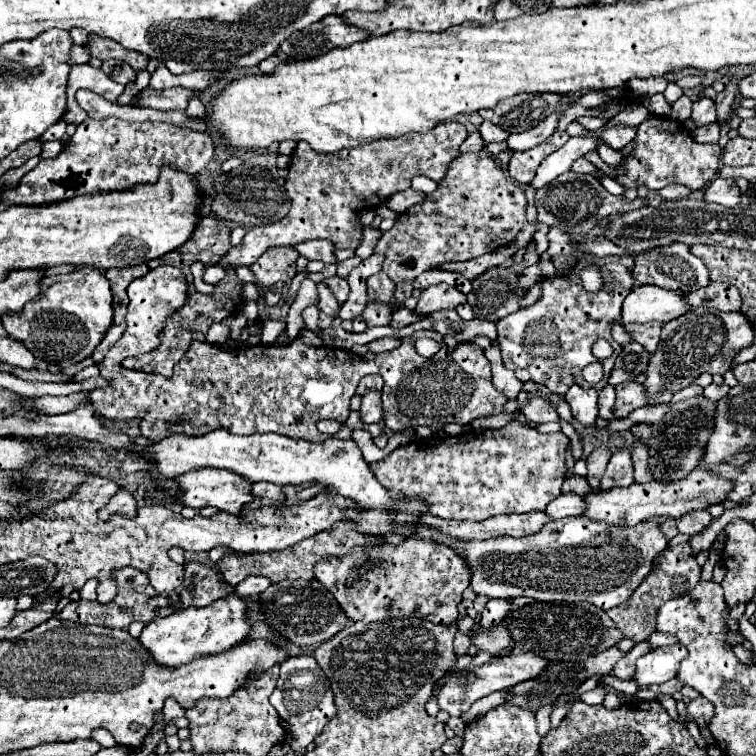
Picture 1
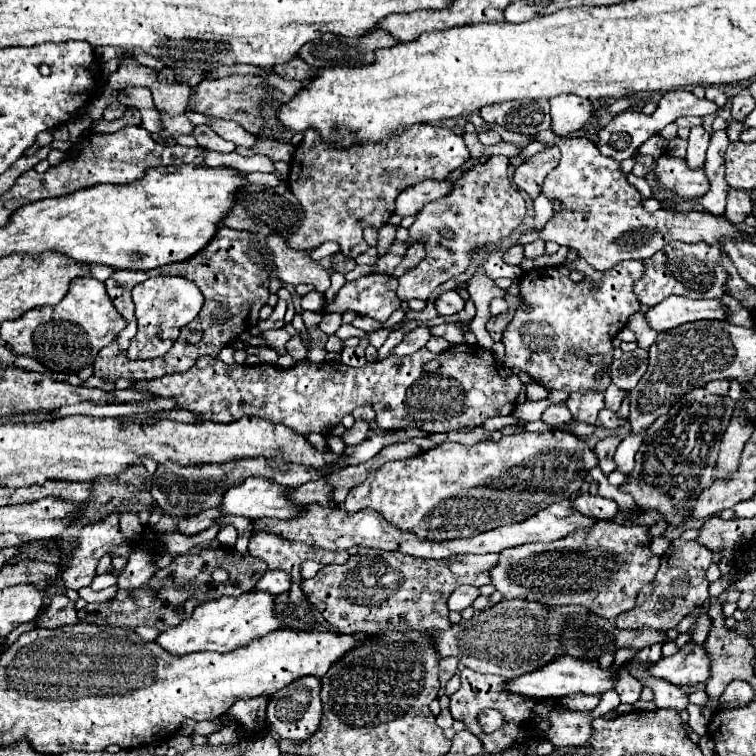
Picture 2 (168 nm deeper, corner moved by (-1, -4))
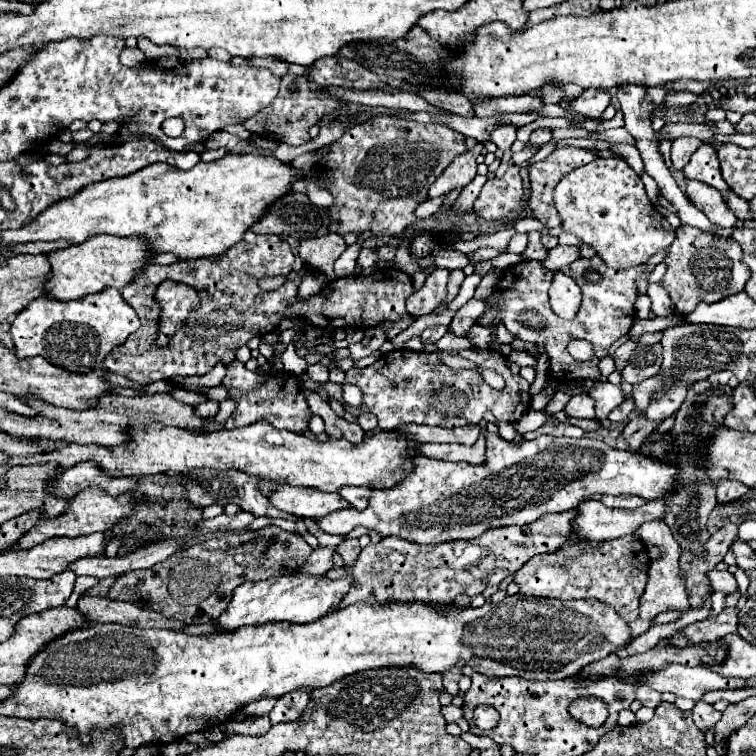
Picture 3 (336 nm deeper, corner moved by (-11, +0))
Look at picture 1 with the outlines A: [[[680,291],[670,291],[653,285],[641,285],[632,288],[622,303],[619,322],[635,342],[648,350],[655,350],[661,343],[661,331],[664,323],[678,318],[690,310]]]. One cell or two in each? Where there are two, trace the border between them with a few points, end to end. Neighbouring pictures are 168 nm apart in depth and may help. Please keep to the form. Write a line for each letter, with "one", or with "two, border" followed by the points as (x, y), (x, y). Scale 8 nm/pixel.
A: two, border (663, 323), (654, 320), (640, 324), (626, 324), (624, 326)

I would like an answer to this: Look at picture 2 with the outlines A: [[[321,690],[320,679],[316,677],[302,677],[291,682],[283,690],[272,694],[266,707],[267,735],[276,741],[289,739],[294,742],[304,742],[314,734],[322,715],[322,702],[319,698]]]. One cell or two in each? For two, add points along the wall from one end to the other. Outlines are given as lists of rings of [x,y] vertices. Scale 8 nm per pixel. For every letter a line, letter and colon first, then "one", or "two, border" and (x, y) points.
A: one

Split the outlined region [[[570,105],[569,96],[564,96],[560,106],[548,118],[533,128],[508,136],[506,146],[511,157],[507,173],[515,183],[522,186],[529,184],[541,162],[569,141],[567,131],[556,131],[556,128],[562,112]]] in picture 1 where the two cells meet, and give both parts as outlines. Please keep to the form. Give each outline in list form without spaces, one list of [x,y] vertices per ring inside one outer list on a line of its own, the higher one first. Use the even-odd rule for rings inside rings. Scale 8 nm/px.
[[[564,96],[560,106],[558,106],[555,112],[549,115],[548,118],[542,122],[538,122],[533,128],[509,135],[506,146],[508,146],[510,153],[530,150],[530,148],[534,148],[534,146],[541,144],[541,142],[544,142],[551,134],[554,134],[559,117],[561,117],[562,112],[567,110],[570,105],[569,96]]]
[[[555,131],[549,138],[546,138],[541,144],[530,148],[530,150],[512,152],[508,165],[508,176],[519,185],[529,184],[536,174],[536,170],[553,152],[559,150],[569,141],[567,131]]]

